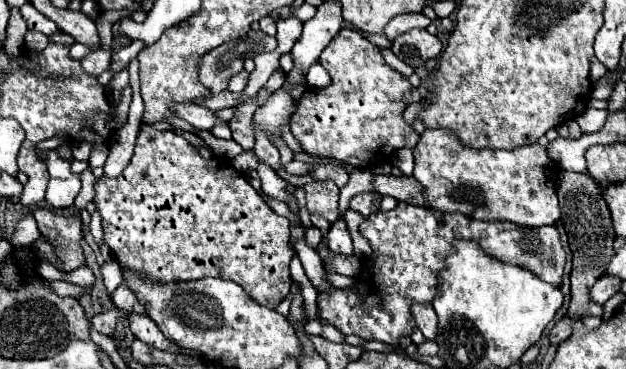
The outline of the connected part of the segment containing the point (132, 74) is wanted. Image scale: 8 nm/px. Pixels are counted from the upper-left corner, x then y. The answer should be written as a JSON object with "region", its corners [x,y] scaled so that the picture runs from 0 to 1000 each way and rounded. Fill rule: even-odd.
{"region":[[[211,160],[203,187],[206,228],[212,247],[211,282],[208,282],[208,304],[204,304],[204,331],[188,352],[185,374],[176,390],[176,423],[173,423],[169,450],[166,450],[169,477],[188,477],[201,455],[201,444],[211,428],[217,369],[220,369],[220,352],[224,352],[224,336],[227,336],[224,320],[227,320],[227,304],[230,304],[230,276],[224,266],[220,160]]]}

